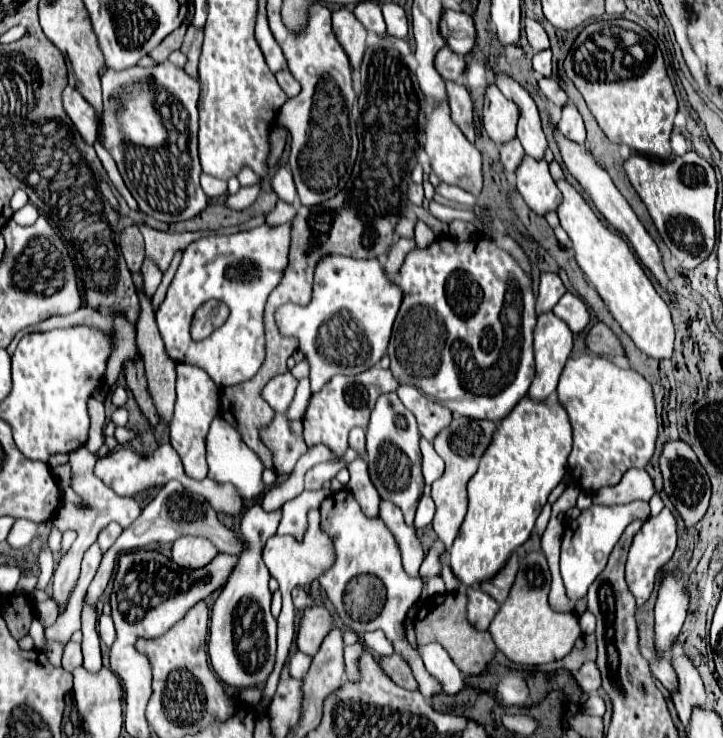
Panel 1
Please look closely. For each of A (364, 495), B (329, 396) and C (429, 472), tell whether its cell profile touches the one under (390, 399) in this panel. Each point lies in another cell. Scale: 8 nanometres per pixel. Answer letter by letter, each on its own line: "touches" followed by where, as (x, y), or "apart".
A: touches (371, 480)
B: touches (374, 405)
C: touches (421, 461)

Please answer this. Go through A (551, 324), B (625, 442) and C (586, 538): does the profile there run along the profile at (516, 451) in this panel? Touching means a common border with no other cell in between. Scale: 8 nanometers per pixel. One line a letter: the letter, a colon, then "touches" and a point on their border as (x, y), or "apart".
A: touches (538, 400)
B: touches (571, 428)
C: apart

